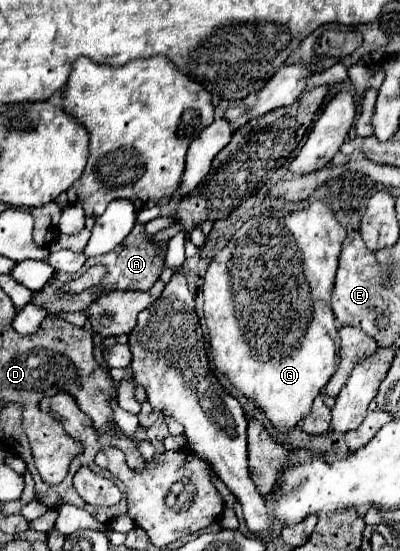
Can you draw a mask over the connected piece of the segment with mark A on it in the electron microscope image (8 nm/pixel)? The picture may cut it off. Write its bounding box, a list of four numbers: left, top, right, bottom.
[84,223,164,295]

